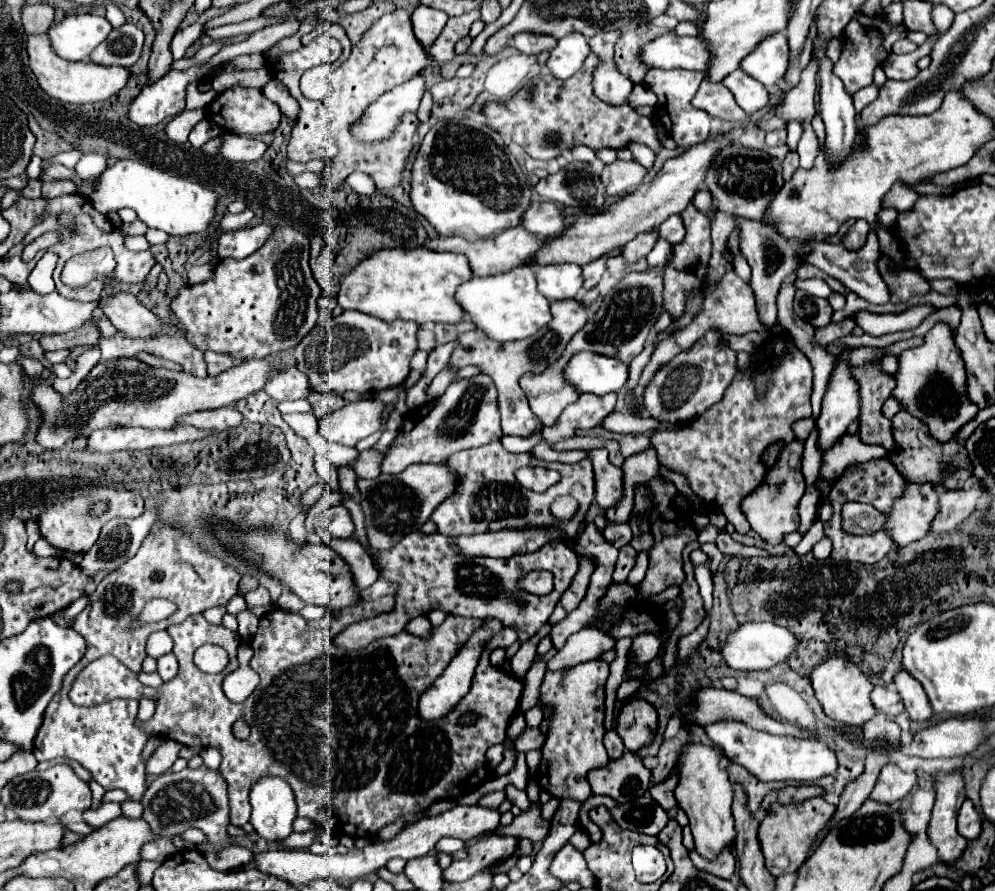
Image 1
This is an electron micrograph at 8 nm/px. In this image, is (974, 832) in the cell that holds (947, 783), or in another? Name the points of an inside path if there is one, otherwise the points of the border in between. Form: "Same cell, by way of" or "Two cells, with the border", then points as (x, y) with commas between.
Two cells, with the border (967, 799), (962, 804), (962, 807), (960, 808), (958, 814), (957, 829), (958, 832), (964, 838), (966, 838), (966, 840), (969, 840), (969, 842)

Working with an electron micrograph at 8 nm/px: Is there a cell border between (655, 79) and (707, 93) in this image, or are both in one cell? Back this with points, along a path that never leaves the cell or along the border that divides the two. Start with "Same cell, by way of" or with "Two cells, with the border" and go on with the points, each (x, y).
Two cells, with the border (705, 79), (702, 80), (691, 103), (696, 108), (705, 110), (711, 116)

